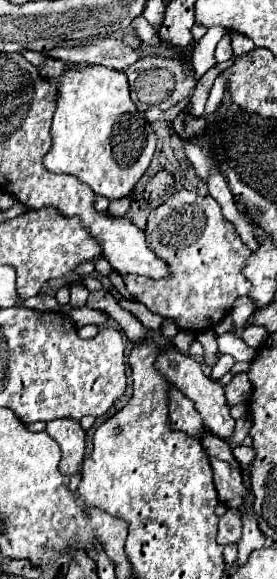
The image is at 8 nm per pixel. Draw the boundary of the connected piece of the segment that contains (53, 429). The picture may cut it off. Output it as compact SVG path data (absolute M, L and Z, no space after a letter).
M57 418L47 422L45 432L59 444L61 448L61 474L75 474L81 470L85 458L85 430L73 418Z

